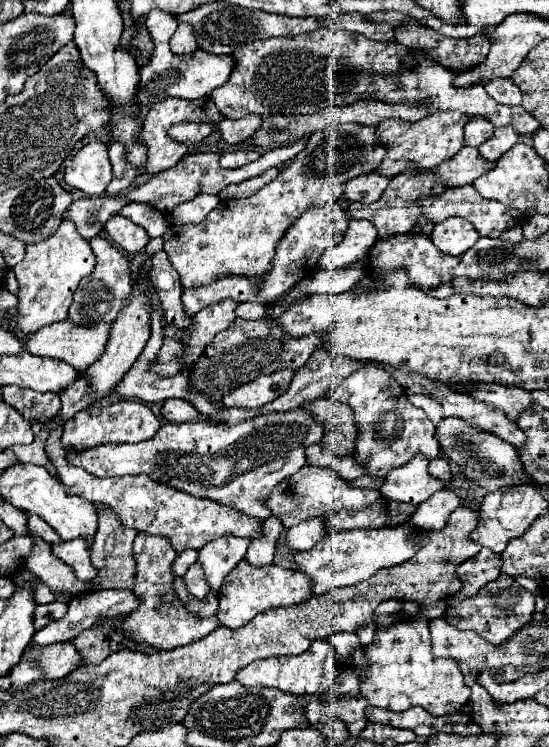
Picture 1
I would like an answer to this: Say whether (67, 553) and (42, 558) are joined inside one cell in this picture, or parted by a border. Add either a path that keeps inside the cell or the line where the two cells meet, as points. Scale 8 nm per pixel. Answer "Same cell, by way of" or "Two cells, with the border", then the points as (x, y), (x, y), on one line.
Two cells, with the border (51, 545), (53, 556), (56, 556), (63, 564), (68, 564), (73, 569), (77, 580), (88, 583)

